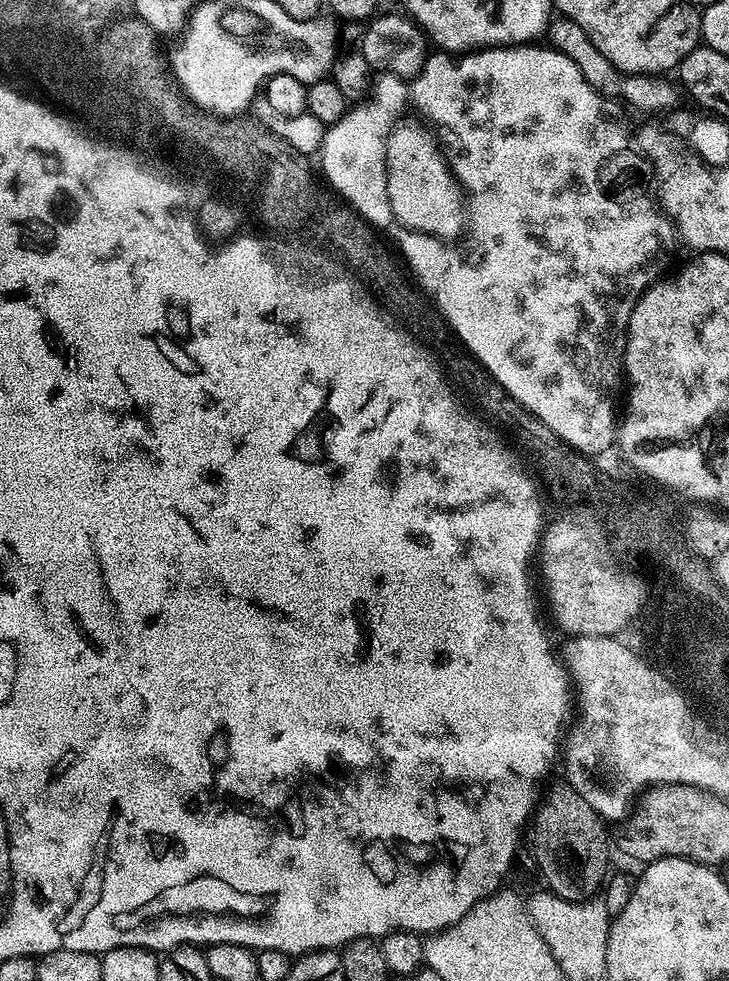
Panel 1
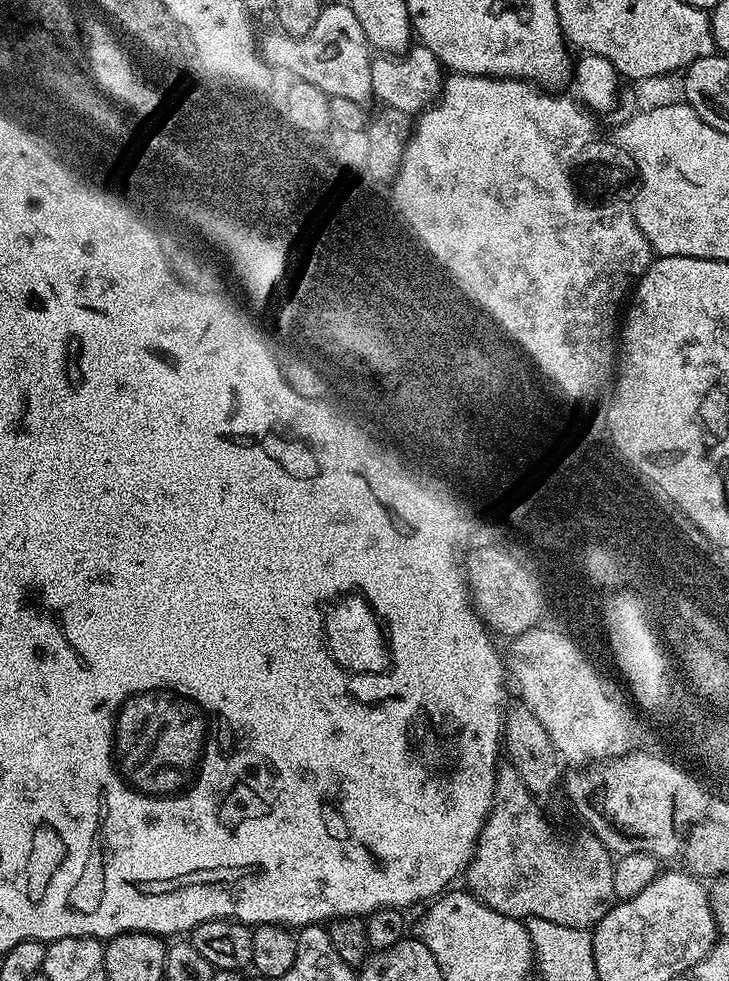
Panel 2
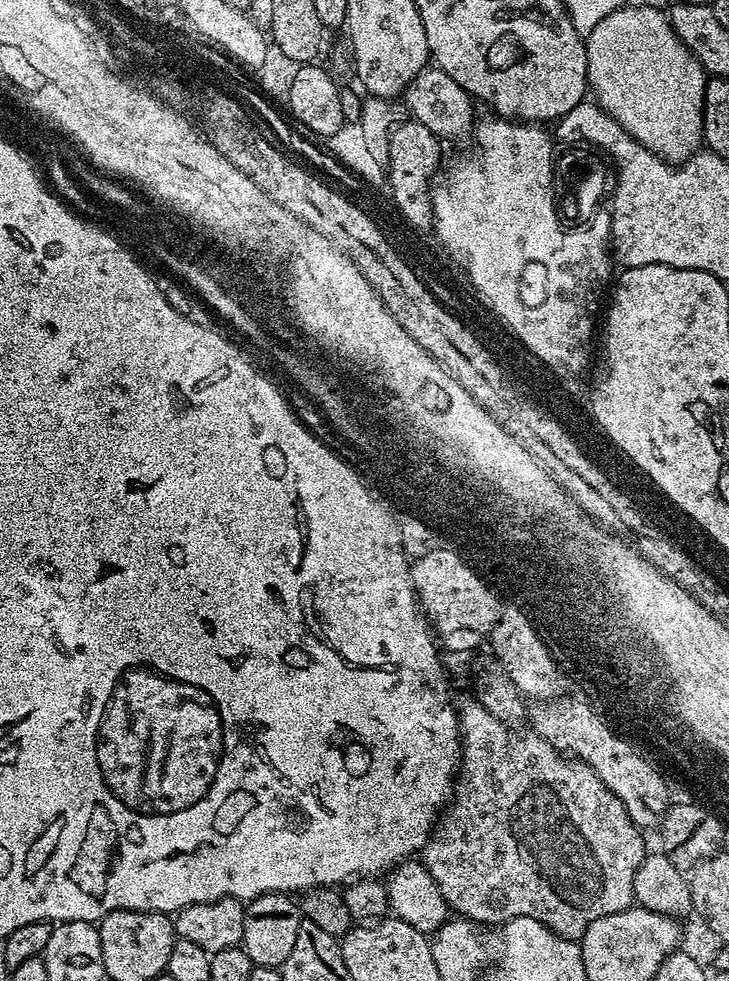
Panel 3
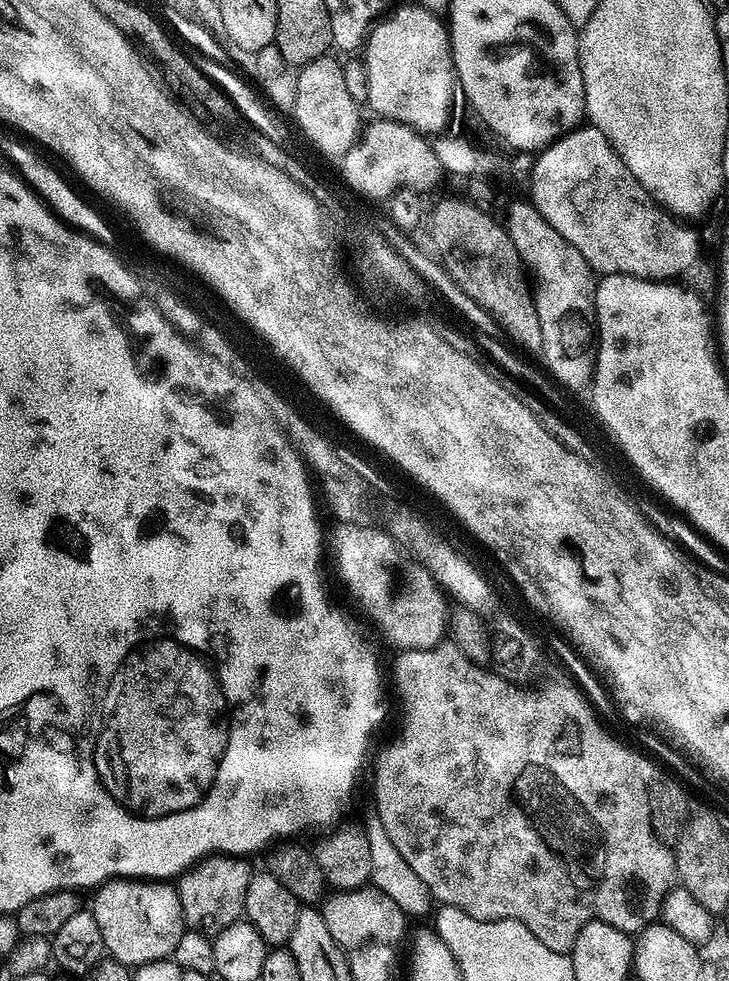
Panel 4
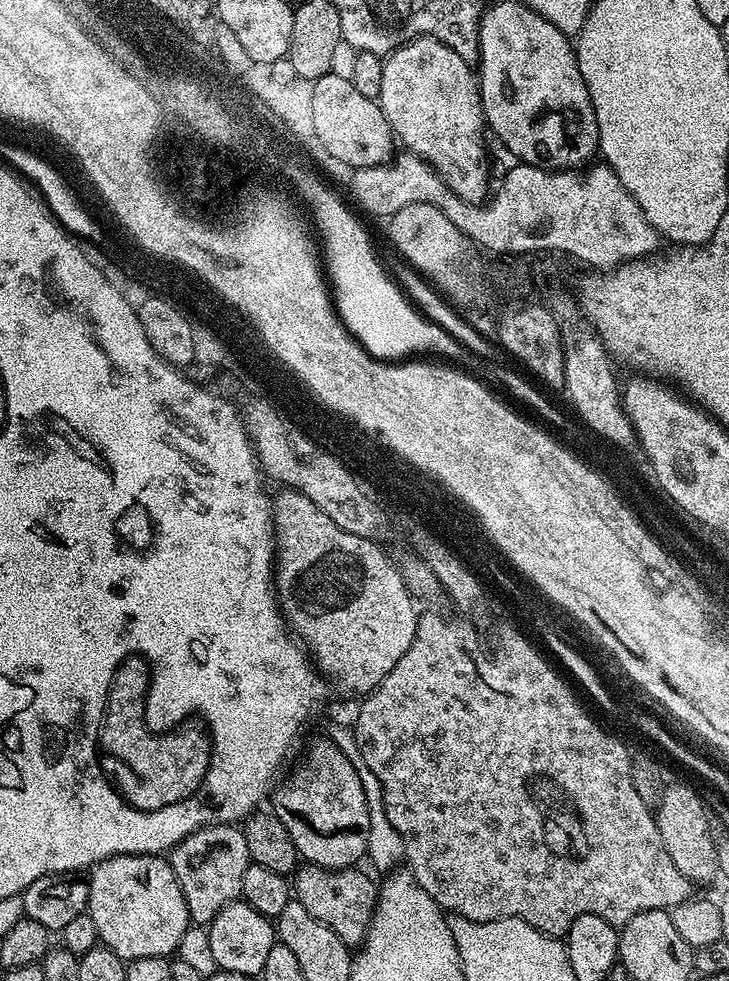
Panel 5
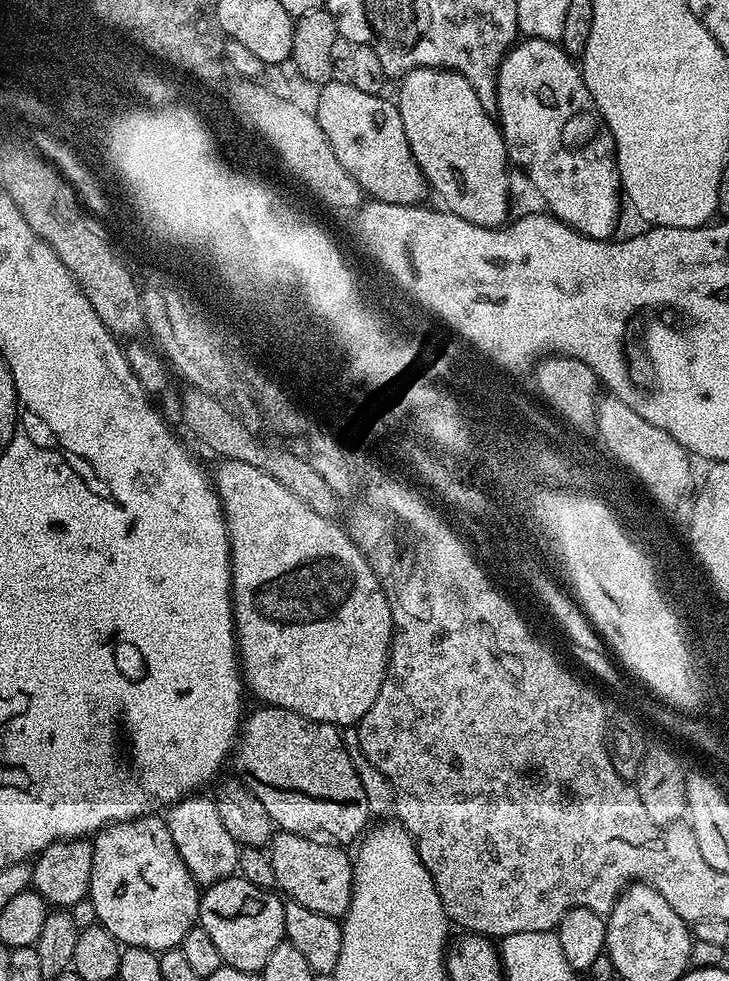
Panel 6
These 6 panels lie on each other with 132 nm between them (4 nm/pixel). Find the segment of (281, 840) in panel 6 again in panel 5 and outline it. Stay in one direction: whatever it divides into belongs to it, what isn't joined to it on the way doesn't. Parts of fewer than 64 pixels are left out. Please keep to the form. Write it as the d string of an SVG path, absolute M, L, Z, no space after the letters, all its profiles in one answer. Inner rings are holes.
M305 863L297 867L294 873L294 898L314 914L342 942L349 946L363 945L368 936L368 927L376 914L376 898L378 895L377 881L372 881L359 867L338 868L329 870L320 868L317 864Z

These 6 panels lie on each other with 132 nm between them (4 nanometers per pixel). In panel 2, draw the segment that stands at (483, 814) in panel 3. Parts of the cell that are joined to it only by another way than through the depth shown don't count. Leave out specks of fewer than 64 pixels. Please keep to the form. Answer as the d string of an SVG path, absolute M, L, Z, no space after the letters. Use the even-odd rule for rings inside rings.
M511 766L501 767L496 773L496 799L492 802L492 811L488 817L488 821L482 826L480 837L476 843L476 852L472 856L472 860L468 863L466 869L466 880L468 876L467 891L479 899L485 906L493 908L500 914L517 917L517 918L531 918L537 916L548 922L558 922L562 926L570 926L571 928L583 928L585 930L591 929L595 926L609 910L610 905L614 900L614 874L613 874L613 857L610 855L608 848L604 845L598 837L593 836L588 830L582 831L580 837L576 842L568 843L564 840L559 840L558 837L552 833L552 828L548 825L546 817L540 813L537 797L532 795L532 792L520 780L520 776L515 768Z

